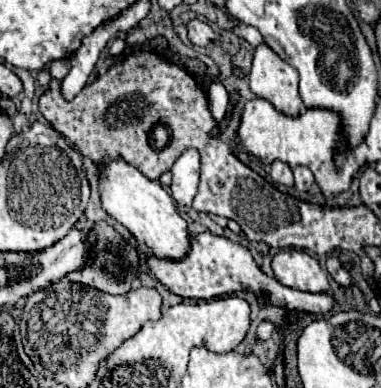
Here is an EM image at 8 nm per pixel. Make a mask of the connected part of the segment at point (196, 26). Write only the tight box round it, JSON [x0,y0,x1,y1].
[187,18,215,46]

